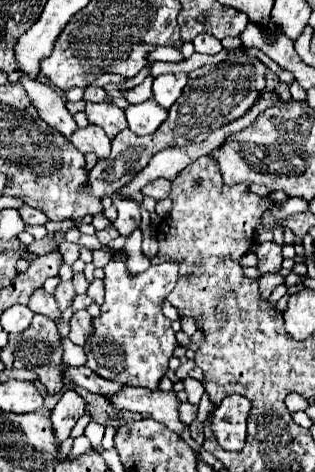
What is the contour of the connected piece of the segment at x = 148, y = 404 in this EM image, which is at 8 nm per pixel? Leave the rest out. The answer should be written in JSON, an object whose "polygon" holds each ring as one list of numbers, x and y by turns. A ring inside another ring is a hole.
{"polygon":[[123,386,123,390,119,394,111,396,111,402,117,410,149,414,151,418,165,424,169,430,173,430,177,434,183,434,183,430,189,428,179,418,181,402,173,390,163,392,163,390,143,390,143,388]]}

